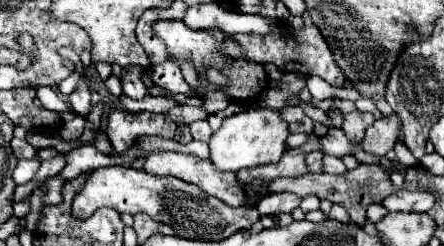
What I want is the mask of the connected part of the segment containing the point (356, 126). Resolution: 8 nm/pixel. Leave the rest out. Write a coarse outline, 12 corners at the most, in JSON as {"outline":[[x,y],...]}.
{"outline":[[352,112],[344,116],[342,130],[350,142],[362,142],[372,114]]}

